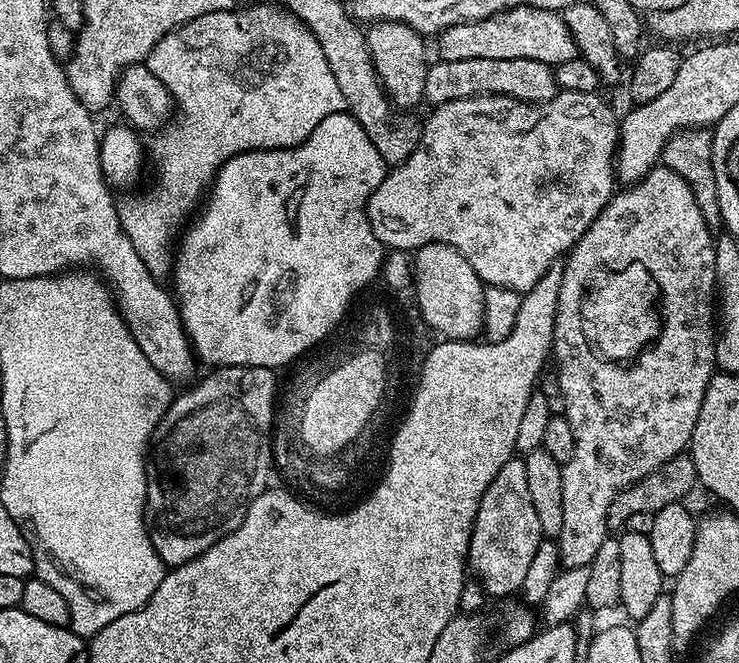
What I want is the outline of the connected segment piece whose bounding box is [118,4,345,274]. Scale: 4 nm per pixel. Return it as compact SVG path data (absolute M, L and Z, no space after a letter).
M260 4L257 8L237 8L235 12L202 14L202 18L194 18L176 31L166 33L148 56L146 67L168 87L180 121L161 131L155 137L152 152L150 148L150 164L156 167L156 188L160 192L148 192L137 200L121 199L118 211L124 232L153 274L173 263L174 241L182 225L193 215L206 189L215 181L216 172L226 161L243 152L292 148L302 143L322 118L345 111L342 91L314 34L303 21L280 12Z

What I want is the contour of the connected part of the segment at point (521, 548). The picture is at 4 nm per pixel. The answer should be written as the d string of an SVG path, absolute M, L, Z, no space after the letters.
M513 458L494 474L494 482L486 486L478 514L472 523L472 537L468 547L468 568L489 597L519 593L529 572L530 562L538 551L543 537L538 524L537 511L526 483L526 466L523 459Z

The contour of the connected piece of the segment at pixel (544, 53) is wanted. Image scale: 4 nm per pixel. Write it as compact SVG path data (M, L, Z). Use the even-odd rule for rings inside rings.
M518 6L499 12L473 24L459 24L439 33L440 60L469 60L470 58L494 58L513 60L528 58L534 62L557 65L577 59L576 43L560 12L541 8Z

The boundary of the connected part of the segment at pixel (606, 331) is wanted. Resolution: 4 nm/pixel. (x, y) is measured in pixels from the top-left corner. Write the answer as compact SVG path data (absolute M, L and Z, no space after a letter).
M657 166L649 170L641 180L629 183L625 192L617 191L608 205L594 218L594 222L582 234L572 251L567 253L562 264L562 286L558 290L556 317L554 318L554 334L552 335L552 351L556 371L554 377L560 385L561 398L565 402L563 419L568 419L568 428L572 431L572 457L563 461L562 478L562 528L558 539L560 558L565 569L588 567L594 554L598 554L598 546L609 535L606 526L606 510L610 510L610 502L622 494L634 482L646 478L650 470L662 466L670 458L681 455L689 447L692 431L698 422L698 414L702 410L702 398L706 394L708 384L712 381L716 367L717 325L714 323L714 297L716 291L716 267L714 266L713 229L702 218L702 210L698 210L698 202L694 202L694 194L674 170Z

